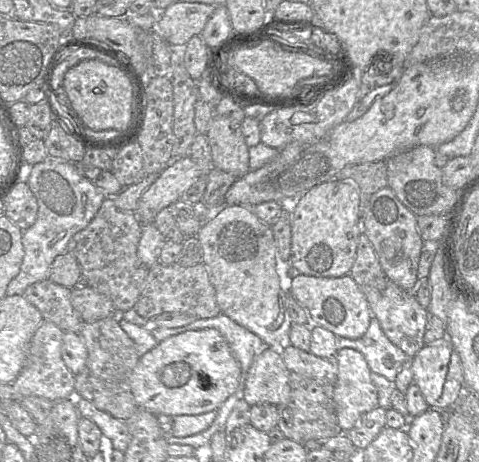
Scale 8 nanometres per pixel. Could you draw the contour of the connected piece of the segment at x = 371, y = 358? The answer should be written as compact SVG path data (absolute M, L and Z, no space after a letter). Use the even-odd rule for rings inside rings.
M372 316L366 333L358 339L347 339L336 336L337 351L342 348L352 348L360 352L372 373L384 376L394 383L399 370L409 358L400 348L395 346L384 334L376 317ZM392 356L394 364L388 368L383 359Z

